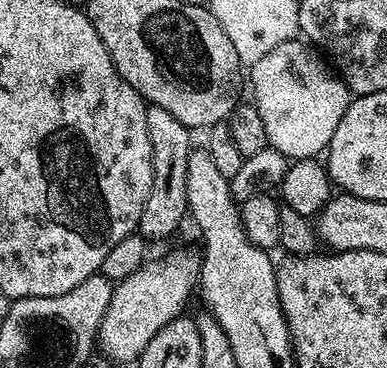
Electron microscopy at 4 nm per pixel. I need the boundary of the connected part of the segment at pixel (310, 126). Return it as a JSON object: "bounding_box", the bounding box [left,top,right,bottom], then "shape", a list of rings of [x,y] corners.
{"bounding_box":[248,38,352,161],"shape":[[[301,38],[284,41],[284,45],[276,45],[272,53],[260,57],[260,61],[249,68],[248,83],[249,86],[250,83],[254,86],[252,102],[260,113],[260,121],[264,121],[267,144],[290,161],[312,159],[325,152],[332,141],[332,133],[336,133],[336,125],[340,125],[340,117],[344,117],[352,98],[346,80],[332,70],[331,64],[309,42]]]}

